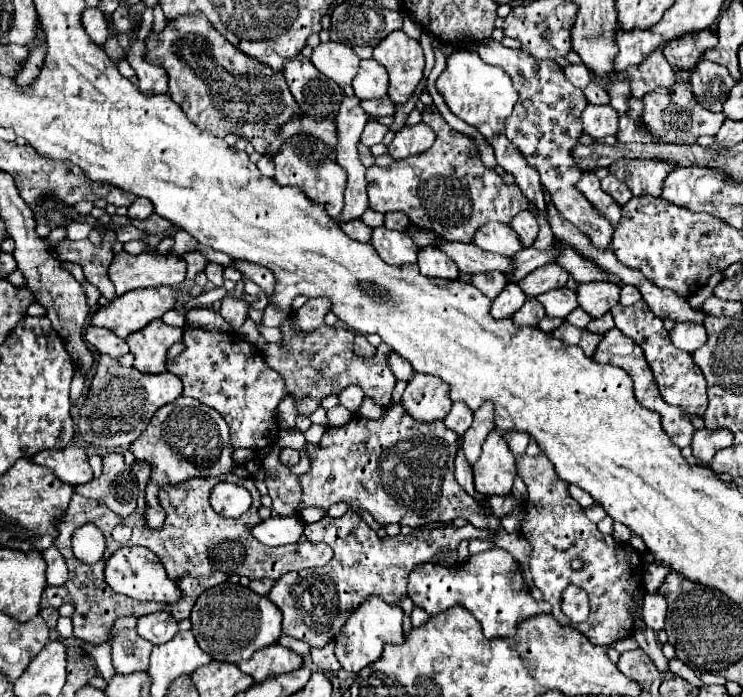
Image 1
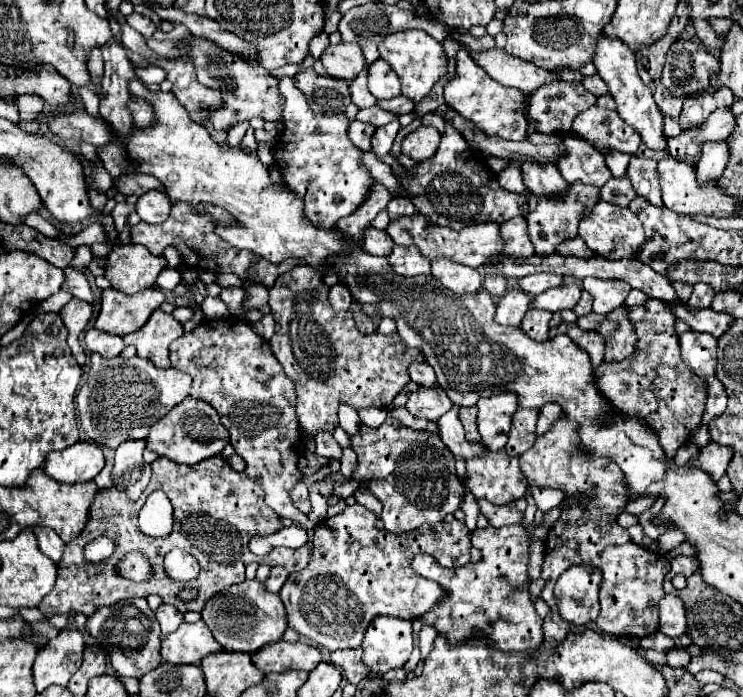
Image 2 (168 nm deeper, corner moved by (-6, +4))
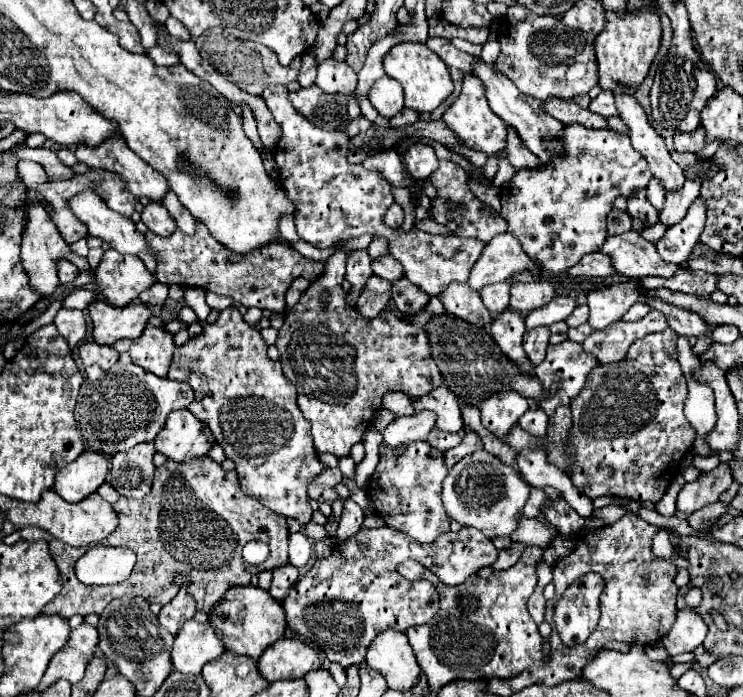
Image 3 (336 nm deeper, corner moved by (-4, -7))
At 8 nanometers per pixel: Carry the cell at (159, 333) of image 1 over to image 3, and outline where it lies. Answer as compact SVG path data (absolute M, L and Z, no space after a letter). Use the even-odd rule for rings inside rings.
M148 324L140 338L120 340L112 348L120 354L128 352L134 364L164 378L168 374L168 366L172 362L176 344L174 344L174 336L170 332L166 332L166 328Z

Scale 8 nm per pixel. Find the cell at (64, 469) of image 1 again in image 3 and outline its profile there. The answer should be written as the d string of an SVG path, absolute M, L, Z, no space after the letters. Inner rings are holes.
M86 450L74 462L66 464L54 482L54 492L58 492L66 502L80 502L104 482L108 474L108 462L100 452Z

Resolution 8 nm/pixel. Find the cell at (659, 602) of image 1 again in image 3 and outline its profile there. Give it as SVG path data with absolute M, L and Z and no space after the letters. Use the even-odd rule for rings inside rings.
M684 608L676 612L676 620L670 632L664 636L662 644L670 656L678 656L684 652L692 652L696 646L700 646L706 638L706 632L706 622L692 608Z

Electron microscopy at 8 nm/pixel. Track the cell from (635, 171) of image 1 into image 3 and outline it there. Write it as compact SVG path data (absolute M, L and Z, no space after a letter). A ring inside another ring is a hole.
M646 188L628 196L628 212L632 216L632 228L640 228L640 220L648 220L650 224L658 222L658 210L648 202Z

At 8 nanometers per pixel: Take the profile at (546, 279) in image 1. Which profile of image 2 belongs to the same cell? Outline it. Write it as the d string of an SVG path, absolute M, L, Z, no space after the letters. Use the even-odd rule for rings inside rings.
M534 273L530 277L518 279L518 287L530 297L536 297L546 289L558 287L558 285L562 285L562 277L558 277L556 273Z

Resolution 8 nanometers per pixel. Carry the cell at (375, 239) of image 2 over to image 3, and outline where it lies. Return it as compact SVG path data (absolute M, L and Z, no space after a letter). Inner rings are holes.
M388 254L372 260L372 272L384 280L398 280L400 276L404 276L404 270L398 264L398 260L394 260Z

